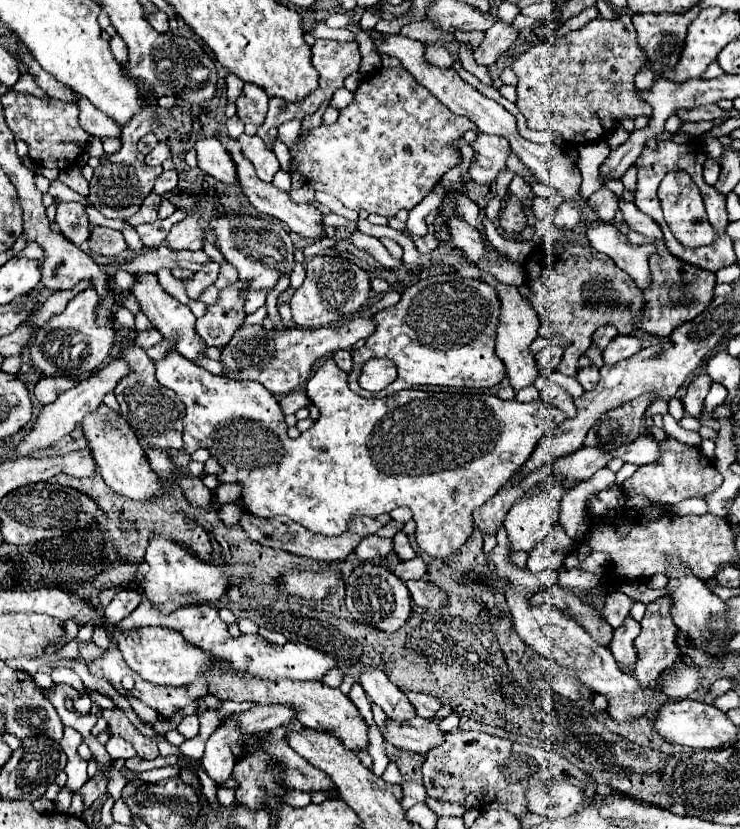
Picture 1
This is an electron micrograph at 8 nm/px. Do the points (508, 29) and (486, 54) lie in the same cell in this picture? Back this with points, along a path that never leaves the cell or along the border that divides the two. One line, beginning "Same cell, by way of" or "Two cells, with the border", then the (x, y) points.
Same cell, by way of (499, 43)

